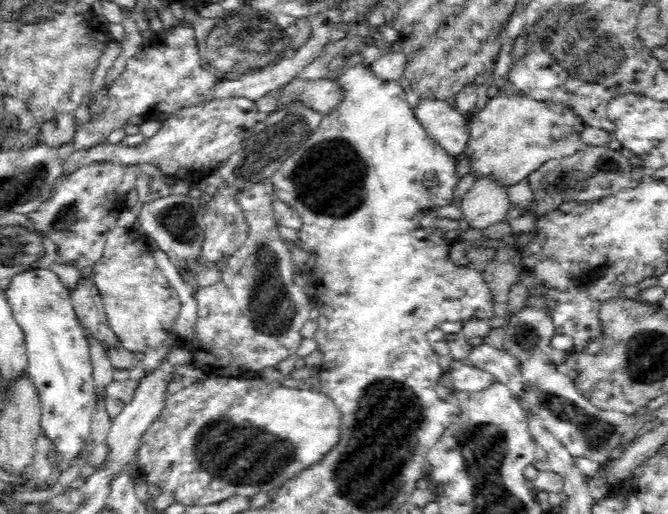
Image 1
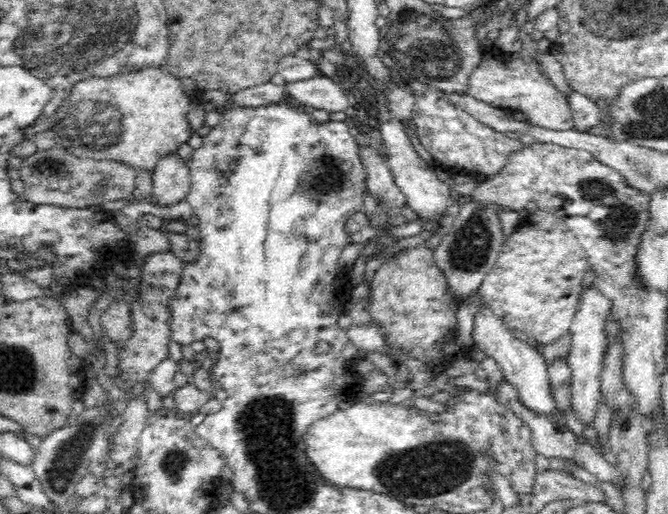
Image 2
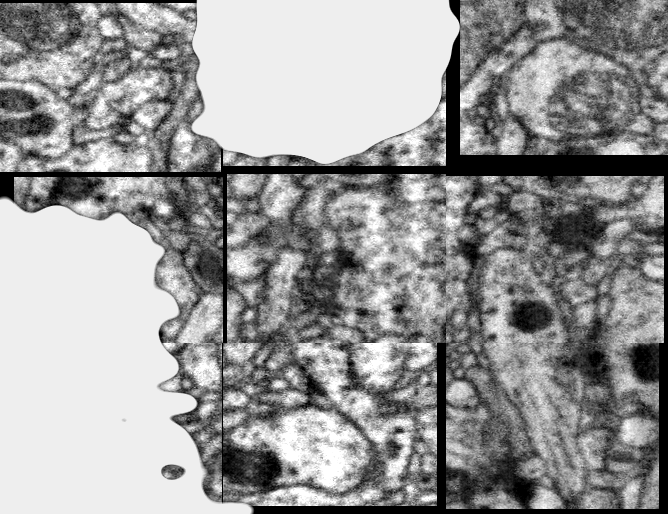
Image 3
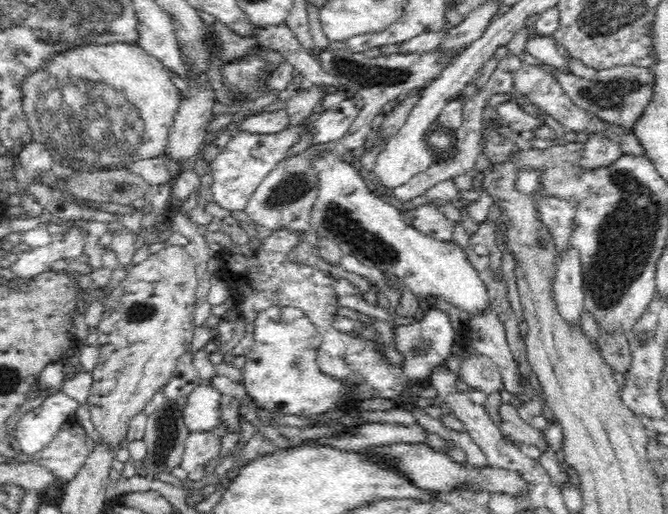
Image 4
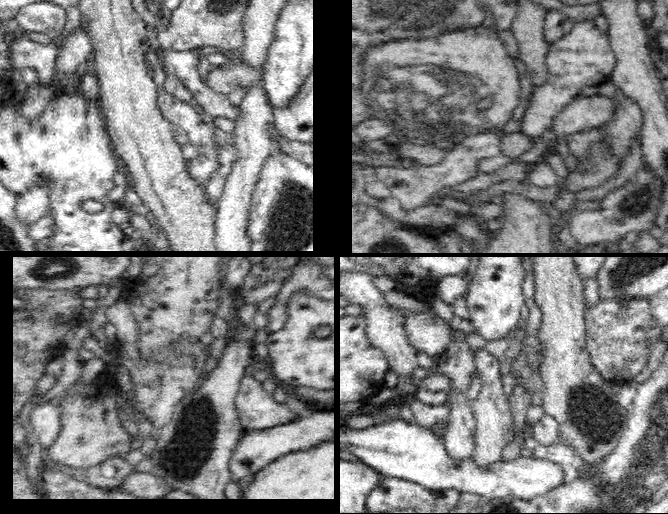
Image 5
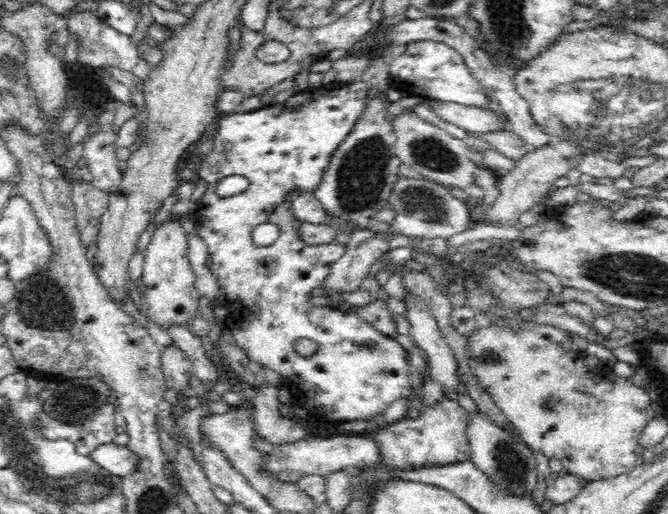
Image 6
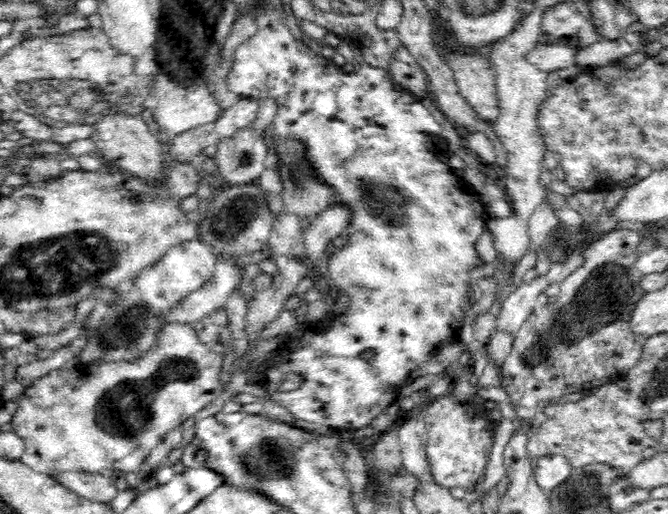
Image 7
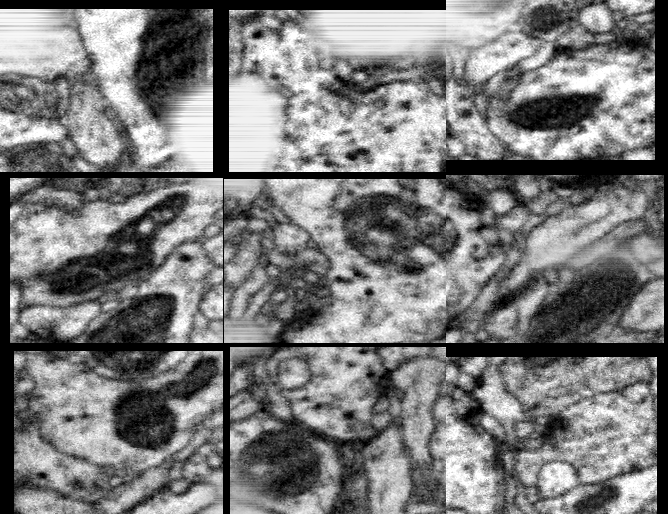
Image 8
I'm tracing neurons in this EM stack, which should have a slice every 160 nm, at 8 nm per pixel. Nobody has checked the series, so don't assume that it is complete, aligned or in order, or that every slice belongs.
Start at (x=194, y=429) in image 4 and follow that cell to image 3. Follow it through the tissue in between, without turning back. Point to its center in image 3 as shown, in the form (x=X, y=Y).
(x=459, y=394)

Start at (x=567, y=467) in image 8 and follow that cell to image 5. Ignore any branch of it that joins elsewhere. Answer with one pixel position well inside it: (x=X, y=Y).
(x=402, y=451)

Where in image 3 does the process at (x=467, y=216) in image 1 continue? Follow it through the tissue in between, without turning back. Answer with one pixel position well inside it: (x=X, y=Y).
(x=509, y=147)

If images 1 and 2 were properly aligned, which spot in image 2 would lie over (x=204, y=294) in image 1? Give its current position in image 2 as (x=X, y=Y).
(x=464, y=285)

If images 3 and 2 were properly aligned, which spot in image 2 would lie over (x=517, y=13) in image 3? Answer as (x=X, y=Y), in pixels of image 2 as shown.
(x=173, y=20)

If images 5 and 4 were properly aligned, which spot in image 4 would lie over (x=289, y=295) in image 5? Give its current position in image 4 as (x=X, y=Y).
(x=270, y=313)

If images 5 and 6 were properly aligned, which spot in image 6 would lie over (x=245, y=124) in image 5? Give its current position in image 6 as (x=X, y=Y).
(x=63, y=139)

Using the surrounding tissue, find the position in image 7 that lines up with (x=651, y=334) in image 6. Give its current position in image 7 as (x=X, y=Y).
(x=18, y=347)

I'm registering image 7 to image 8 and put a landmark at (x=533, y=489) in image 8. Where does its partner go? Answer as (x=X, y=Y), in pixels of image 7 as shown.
(x=539, y=476)

